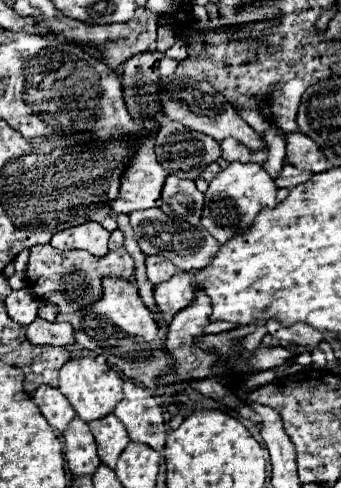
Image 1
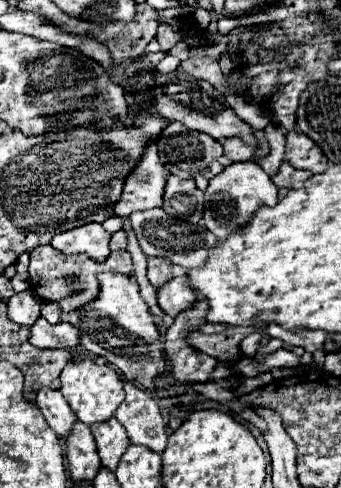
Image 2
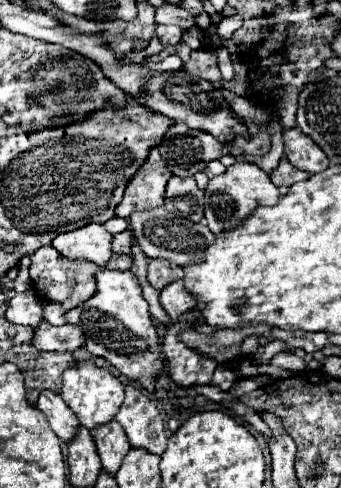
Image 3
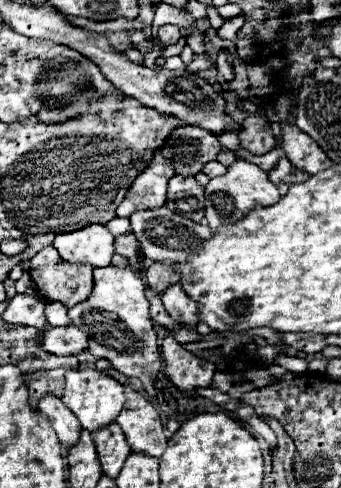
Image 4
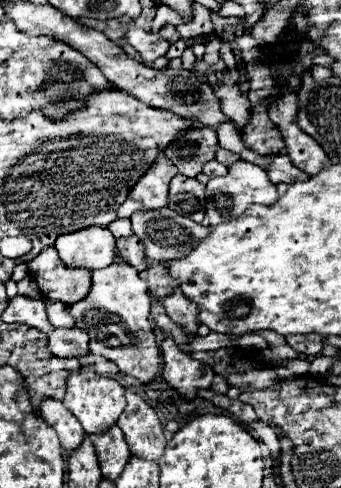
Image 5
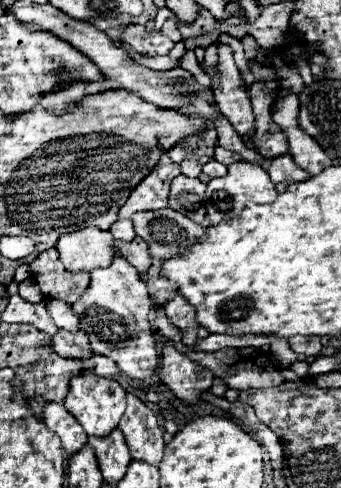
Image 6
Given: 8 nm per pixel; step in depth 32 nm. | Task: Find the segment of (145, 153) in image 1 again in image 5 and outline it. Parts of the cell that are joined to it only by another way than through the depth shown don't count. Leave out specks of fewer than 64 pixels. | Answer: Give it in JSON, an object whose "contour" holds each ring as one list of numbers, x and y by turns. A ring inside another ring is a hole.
{"contour":[[162,152,152,168,130,190,126,202,118,208,118,218,130,218,138,210,156,210,168,206,168,184,176,174,176,166]]}

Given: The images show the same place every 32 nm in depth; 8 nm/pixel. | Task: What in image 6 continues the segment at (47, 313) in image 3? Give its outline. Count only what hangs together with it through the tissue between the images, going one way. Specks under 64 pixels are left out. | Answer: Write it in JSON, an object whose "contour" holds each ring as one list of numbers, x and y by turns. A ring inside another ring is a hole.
{"contour":[[48,300,46,308,48,308,48,312,58,328,68,330,68,332,80,330,80,320,76,320,76,314,72,312,70,304,64,304,62,300]]}

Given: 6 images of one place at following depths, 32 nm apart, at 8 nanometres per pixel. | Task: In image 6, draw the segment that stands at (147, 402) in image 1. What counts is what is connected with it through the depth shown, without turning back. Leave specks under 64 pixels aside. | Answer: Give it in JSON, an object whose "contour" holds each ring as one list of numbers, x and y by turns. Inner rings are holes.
{"contour":[[128,394,128,408,118,428,124,434,124,440,134,460,142,460,152,466,160,464,164,456,162,430,154,412,134,394]]}

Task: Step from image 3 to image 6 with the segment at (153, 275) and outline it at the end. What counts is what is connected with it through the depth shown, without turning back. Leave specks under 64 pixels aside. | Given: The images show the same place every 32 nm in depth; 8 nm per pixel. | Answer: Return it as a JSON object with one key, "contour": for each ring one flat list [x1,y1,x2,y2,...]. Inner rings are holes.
{"contour":[[154,264,154,266,146,272,146,284,148,284,148,292,150,292,150,298,152,298,152,306,154,306,154,308,164,306,168,300,172,300,172,296,176,296,174,284,168,282,168,280,160,274,160,264]]}

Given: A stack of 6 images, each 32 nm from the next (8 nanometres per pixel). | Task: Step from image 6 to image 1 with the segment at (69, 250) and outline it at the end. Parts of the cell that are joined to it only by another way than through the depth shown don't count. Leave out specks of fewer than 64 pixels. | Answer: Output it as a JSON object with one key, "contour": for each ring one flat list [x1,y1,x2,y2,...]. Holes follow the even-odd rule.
{"contour":[[86,222,68,230,62,230,52,236,52,246,58,250,86,250,92,256,100,258,108,254,110,232,104,230,98,222]]}

